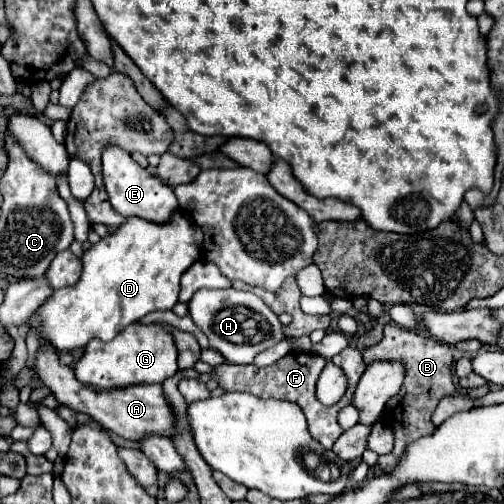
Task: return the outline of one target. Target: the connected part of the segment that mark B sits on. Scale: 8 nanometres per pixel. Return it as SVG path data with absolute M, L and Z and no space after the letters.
M387 323L383 339L377 345L361 349L361 353L363 353L365 365L375 363L375 361L399 361L401 365L405 365L405 381L401 387L403 395L399 401L399 407L403 411L403 421L393 425L393 435L395 435L393 451L389 455L379 455L379 459L377 459L377 467L381 469L381 473L391 473L393 465L399 463L399 459L403 457L405 447L409 443L413 443L415 439L419 439L423 435L431 435L437 429L431 423L431 413L435 411L439 401L443 397L459 393L455 389L455 385L451 383L453 353L445 343L439 343L431 337L423 337L423 335L409 331L409 329L403 329L395 323Z

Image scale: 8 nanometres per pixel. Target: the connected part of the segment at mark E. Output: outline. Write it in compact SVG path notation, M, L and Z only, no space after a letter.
M105 145L103 149L103 181L113 209L123 217L139 215L143 219L163 223L171 217L173 211L179 209L173 187L147 173L147 169L143 169L125 149L119 149L115 145Z

